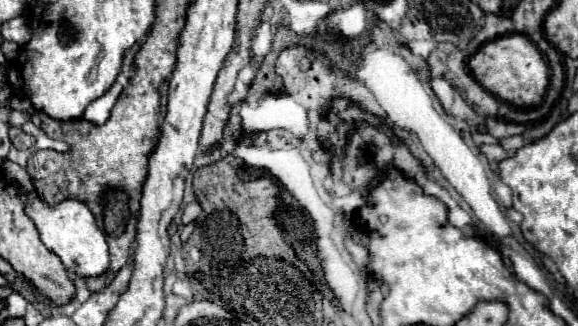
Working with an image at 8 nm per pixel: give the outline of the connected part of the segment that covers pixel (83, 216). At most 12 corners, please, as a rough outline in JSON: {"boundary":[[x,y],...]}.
{"boundary":[[26,193],[42,243],[80,277],[104,275],[110,259],[90,209],[48,205]]}

